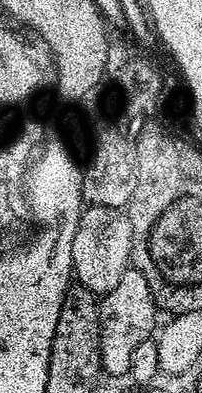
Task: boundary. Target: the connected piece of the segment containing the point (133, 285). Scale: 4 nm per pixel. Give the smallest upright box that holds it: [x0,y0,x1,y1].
[98,277,159,376]

